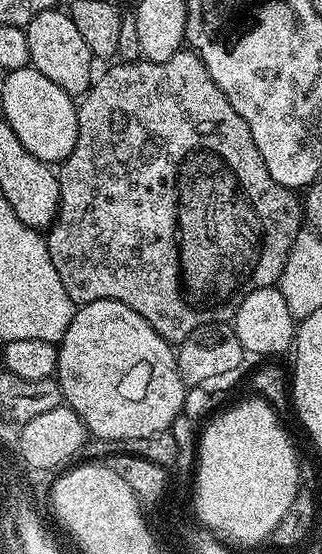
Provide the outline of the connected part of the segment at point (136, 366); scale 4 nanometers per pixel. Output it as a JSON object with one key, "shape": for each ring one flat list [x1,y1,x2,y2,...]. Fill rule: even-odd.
{"shape":[[94,301,85,303,70,321,56,353,56,374,63,402,100,439,145,439,169,430,180,415,186,388,176,364,173,344,162,338,134,309,122,305,122,301]]}

